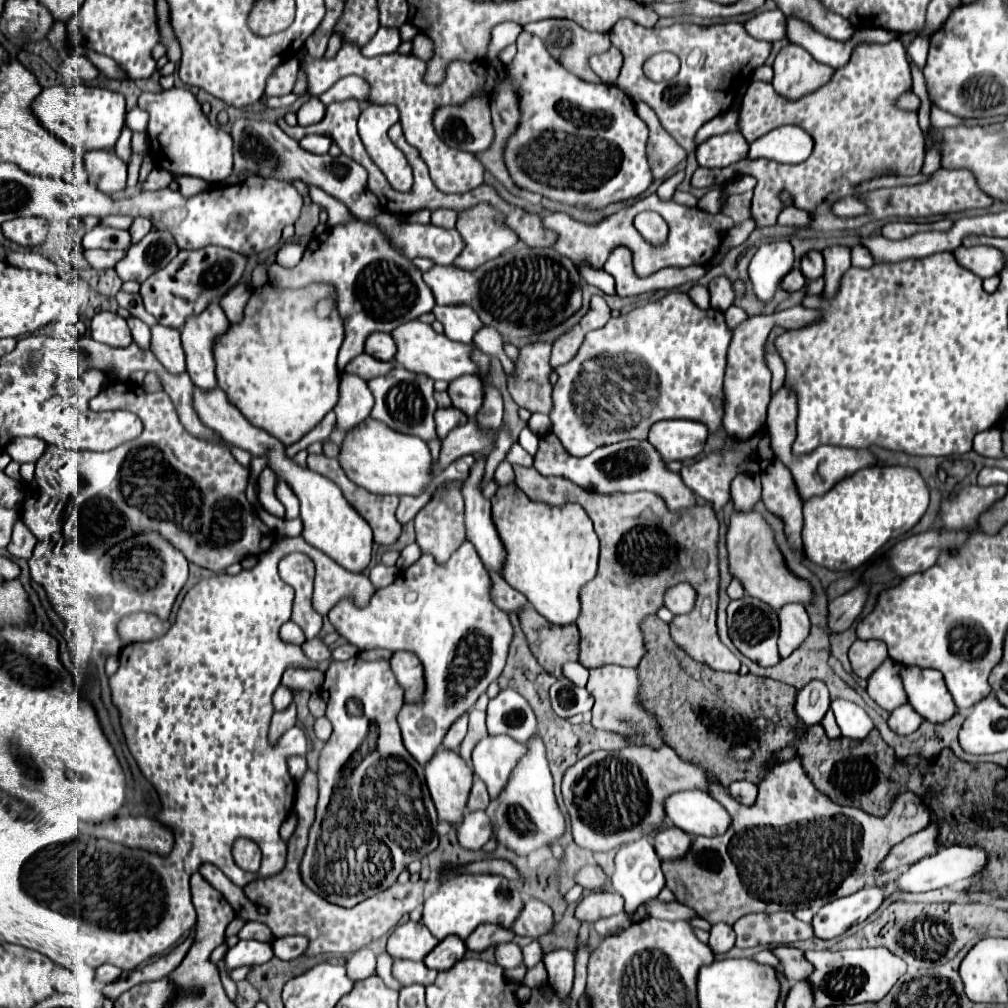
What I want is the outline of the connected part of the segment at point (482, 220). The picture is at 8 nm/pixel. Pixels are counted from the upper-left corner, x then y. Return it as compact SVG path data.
M480 203L474 209L464 211L464 215L458 215L456 229L462 235L462 239L466 239L466 247L456 257L454 265L460 267L460 269L468 269L468 271L480 267L482 263L486 263L486 261L490 261L494 257L498 257L504 249L510 249L510 247L514 247L518 243L516 233L512 233L506 225L502 225L502 215L496 213L496 209L492 209L486 203Z

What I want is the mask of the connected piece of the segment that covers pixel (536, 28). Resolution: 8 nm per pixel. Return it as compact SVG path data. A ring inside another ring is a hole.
M544 19L544 21L536 21L536 23L530 23L528 27L524 27L524 31L538 35L544 41L546 49L550 51L550 55L554 59L558 59L570 73L576 73L578 77L582 77L586 81L600 81L598 75L590 69L588 61L590 61L592 55L608 51L608 47L610 47L608 33L590 33L590 31L582 29L580 25L576 25L574 21L568 21L568 19Z

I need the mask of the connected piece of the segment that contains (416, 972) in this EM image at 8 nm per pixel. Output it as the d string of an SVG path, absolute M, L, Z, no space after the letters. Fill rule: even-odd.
M394 961L392 965L392 977L398 979L402 987L420 983L420 985L430 985L436 979L434 969L428 969L422 961Z

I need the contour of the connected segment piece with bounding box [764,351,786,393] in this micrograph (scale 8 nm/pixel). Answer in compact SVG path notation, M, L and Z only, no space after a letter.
M766 351L766 365L772 373L772 393L776 393L782 383L784 383L784 375L786 375L786 369L784 369L784 363L780 359L780 355L776 351Z

